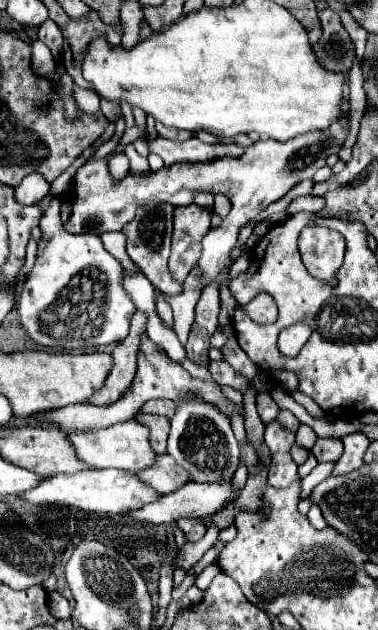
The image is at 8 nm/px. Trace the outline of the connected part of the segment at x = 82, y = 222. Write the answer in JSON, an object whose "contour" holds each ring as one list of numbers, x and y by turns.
{"contour":[[343,113,339,121,333,121,327,129,319,133,305,133,285,143,275,139,261,139,245,149,241,157,221,157,211,163,179,163,171,167,163,167,157,173,149,173,147,177,137,177,129,173,121,181,113,181,105,161,87,161,79,167,75,175,73,187,73,211,69,221,63,225,69,233,95,233,101,235,105,231,121,231,125,223,129,223,135,215,135,207,147,201,161,201,177,205,191,205,197,191,209,193,225,193,231,201,231,213,223,219,223,223,215,229,209,229,203,239,203,251,197,263,201,271,199,283,207,287,217,283,219,287,229,281,229,267,233,263,231,253,237,247,239,229,265,211,273,201,281,199,293,185,303,179,311,179,323,165,331,153,339,153,345,139,349,135,349,115]]}

